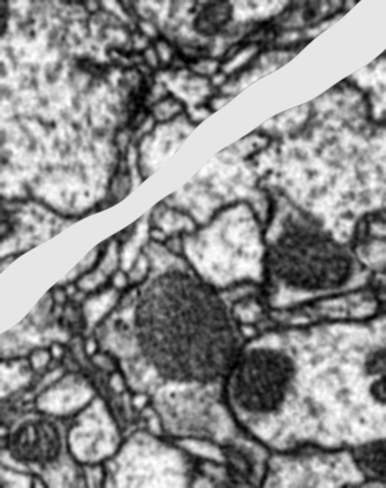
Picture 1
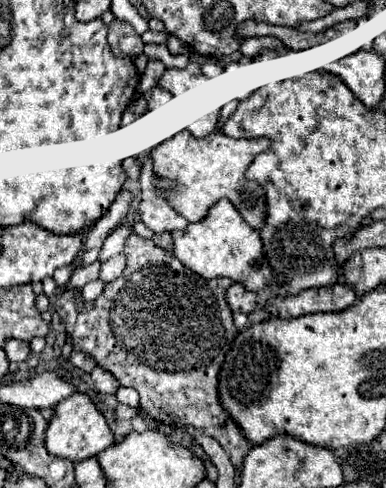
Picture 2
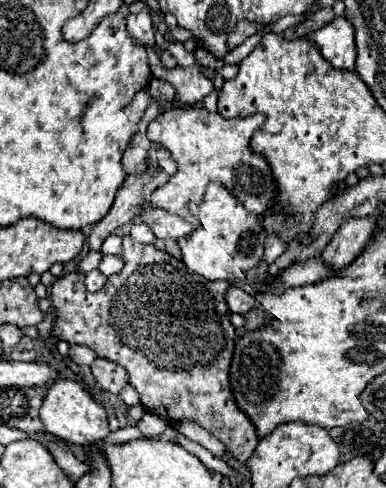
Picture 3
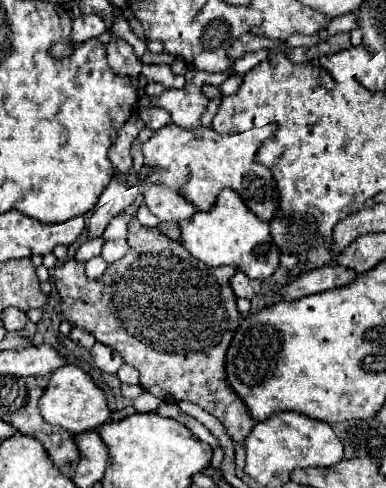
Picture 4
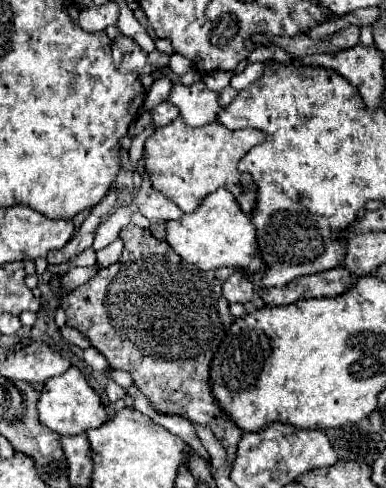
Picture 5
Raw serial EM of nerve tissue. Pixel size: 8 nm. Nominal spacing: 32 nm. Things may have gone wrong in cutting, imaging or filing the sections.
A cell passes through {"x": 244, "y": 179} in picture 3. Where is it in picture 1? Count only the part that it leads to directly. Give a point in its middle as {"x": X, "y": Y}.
{"x": 203, "y": 178}

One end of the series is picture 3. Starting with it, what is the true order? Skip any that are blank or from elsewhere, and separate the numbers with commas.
3, 4, 2, 5, 1

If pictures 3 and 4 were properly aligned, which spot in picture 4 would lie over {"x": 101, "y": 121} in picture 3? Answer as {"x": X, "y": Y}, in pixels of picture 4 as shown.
{"x": 78, "y": 117}

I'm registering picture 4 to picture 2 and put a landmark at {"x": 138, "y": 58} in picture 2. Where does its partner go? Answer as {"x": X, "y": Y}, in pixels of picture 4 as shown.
{"x": 137, "y": 80}

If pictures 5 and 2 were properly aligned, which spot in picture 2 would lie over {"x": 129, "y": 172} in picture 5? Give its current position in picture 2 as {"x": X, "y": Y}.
{"x": 133, "y": 182}

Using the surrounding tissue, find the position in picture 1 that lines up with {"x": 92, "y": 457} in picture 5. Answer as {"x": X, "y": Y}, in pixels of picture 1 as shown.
{"x": 108, "y": 486}

